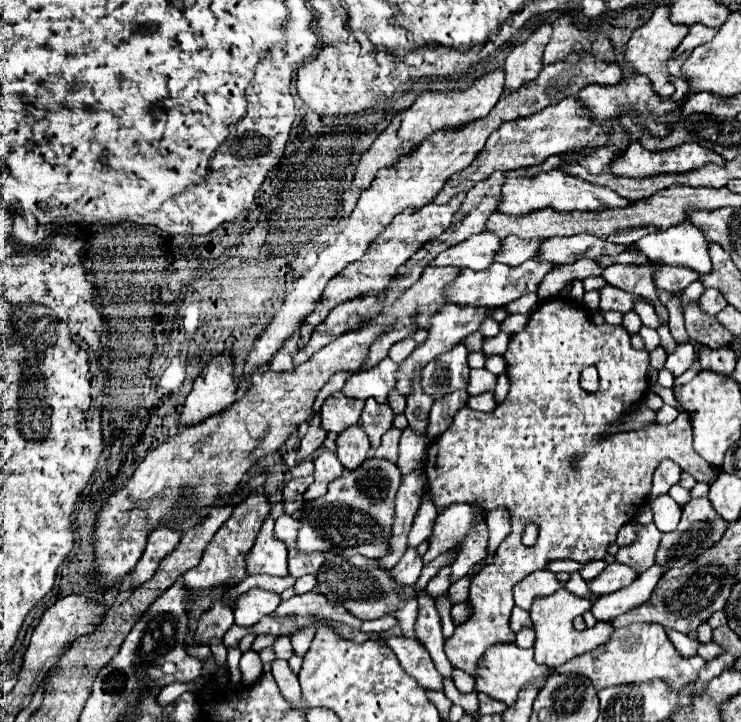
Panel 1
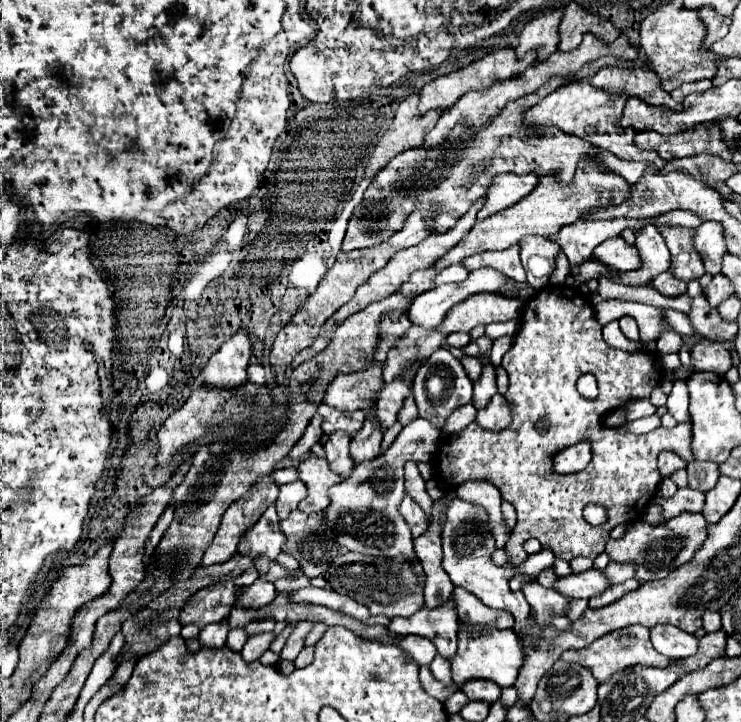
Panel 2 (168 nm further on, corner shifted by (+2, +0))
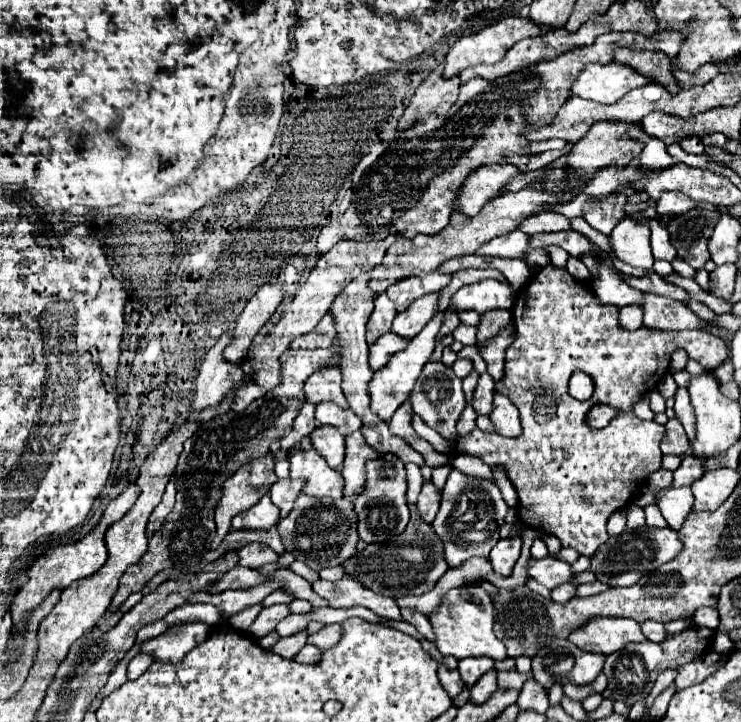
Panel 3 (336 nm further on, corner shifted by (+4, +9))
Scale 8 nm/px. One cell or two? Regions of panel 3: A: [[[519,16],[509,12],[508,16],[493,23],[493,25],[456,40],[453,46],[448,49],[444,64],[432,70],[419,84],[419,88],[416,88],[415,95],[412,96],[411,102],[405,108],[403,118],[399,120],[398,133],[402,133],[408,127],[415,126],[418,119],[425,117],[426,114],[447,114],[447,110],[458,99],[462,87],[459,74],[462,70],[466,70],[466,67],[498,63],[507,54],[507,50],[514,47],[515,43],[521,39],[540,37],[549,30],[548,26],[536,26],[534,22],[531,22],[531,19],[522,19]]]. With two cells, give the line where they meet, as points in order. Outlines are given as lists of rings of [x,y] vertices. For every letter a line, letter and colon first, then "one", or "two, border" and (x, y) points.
A: two, border (444, 64), (442, 74), (445, 77), (458, 75)

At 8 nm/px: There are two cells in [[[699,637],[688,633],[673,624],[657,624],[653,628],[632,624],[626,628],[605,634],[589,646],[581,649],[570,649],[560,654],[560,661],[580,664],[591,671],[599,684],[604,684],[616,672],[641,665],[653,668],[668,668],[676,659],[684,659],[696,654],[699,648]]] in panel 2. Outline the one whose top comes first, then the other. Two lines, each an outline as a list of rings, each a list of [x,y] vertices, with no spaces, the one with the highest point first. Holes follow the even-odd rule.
[[[632,624],[626,628],[615,630],[605,634],[589,646],[581,649],[570,649],[560,654],[560,661],[566,663],[580,664],[591,671],[591,675],[599,684],[604,684],[610,680],[610,677],[616,672],[625,671],[627,668],[641,665],[653,668],[668,668],[671,663],[675,662],[669,656],[664,656],[657,652],[650,640],[650,629],[643,625]]]
[[[657,624],[650,628],[650,640],[657,652],[673,659],[684,659],[696,654],[699,637],[688,633],[673,624]]]

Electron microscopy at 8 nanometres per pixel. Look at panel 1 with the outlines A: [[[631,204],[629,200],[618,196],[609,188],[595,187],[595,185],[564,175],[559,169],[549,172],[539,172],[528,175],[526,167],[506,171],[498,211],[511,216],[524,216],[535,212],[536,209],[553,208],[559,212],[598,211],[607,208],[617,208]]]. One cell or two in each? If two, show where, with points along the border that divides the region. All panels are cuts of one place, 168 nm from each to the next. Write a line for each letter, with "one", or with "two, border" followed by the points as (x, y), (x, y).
A: one

